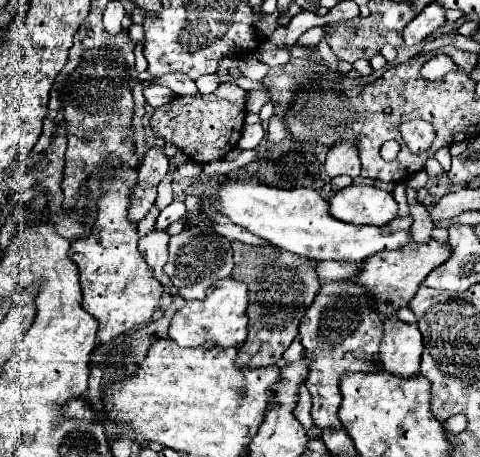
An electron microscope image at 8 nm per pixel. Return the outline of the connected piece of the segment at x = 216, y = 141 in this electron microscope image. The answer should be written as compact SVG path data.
M233 82L221 84L213 94L175 96L169 104L157 108L151 116L151 128L155 136L173 142L193 162L223 160L231 152L239 138L245 120L245 90Z

